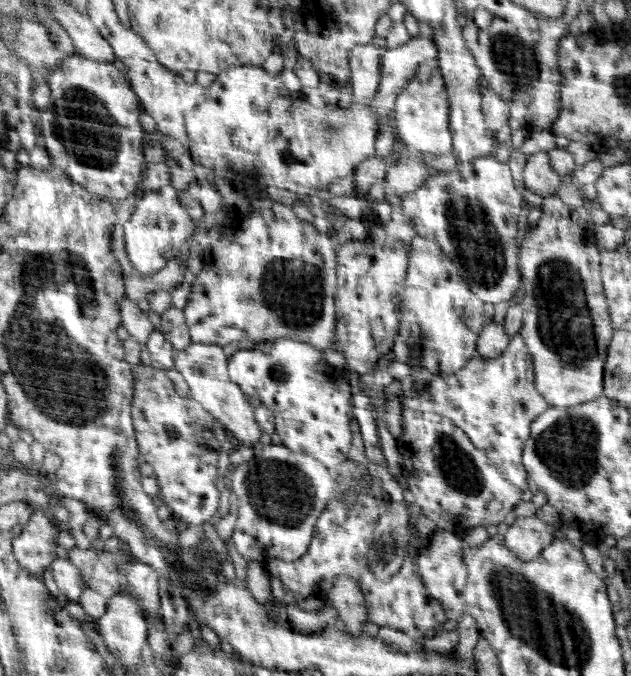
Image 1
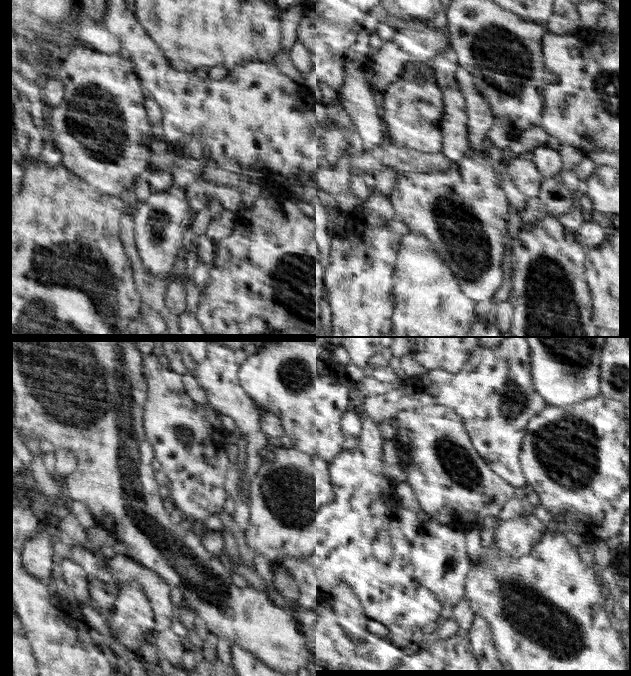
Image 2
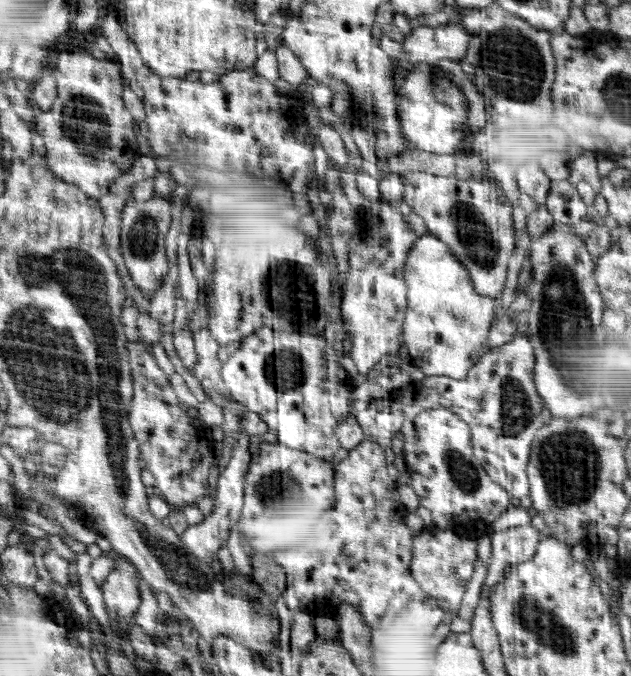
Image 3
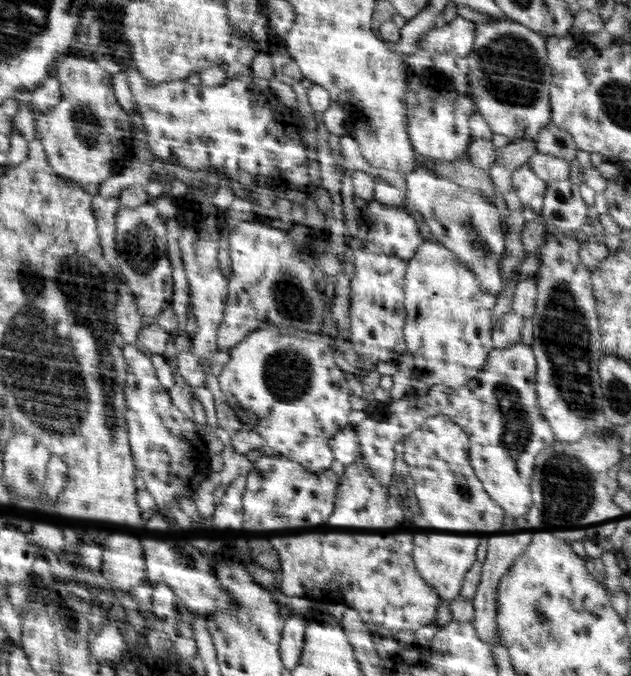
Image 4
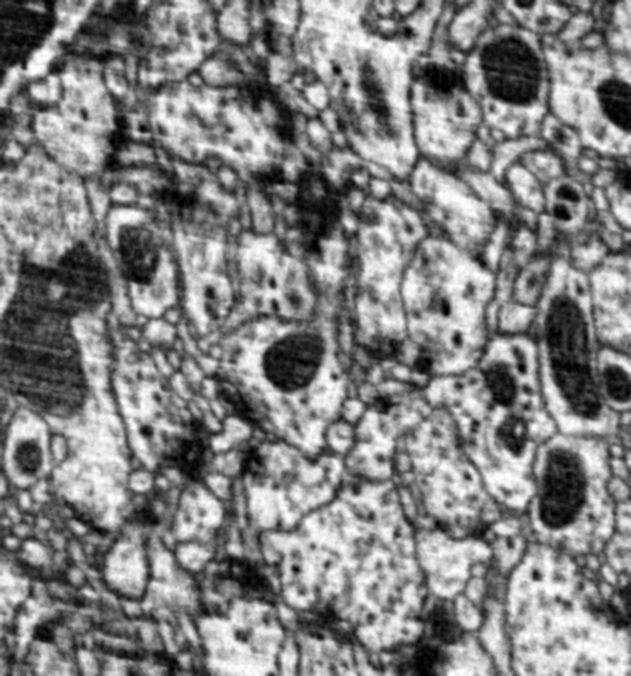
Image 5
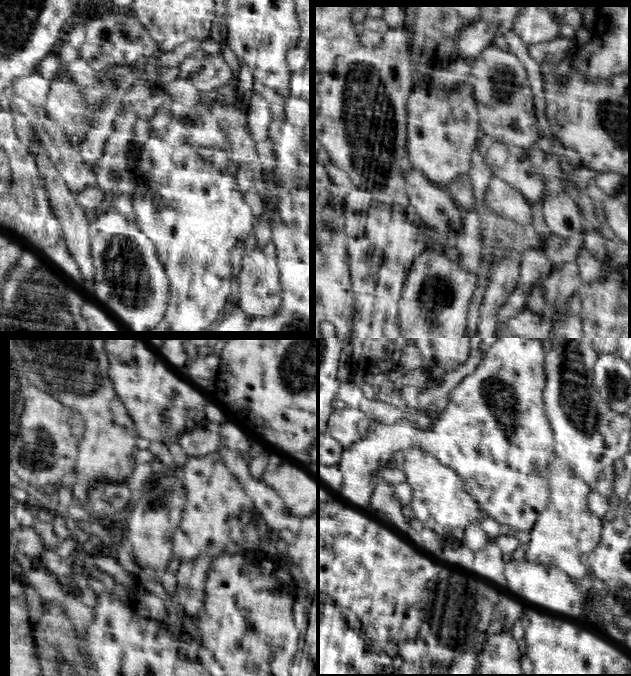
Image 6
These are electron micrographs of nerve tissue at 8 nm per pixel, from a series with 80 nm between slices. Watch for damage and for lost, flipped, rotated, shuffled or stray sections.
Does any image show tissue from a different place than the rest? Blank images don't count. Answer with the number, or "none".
none

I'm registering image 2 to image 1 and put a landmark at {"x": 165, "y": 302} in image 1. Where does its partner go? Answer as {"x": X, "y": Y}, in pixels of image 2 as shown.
{"x": 176, "y": 297}

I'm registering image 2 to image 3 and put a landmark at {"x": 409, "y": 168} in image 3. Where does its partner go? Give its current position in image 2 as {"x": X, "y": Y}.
{"x": 397, "y": 166}

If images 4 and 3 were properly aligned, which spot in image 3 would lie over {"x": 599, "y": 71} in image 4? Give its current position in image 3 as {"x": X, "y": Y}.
{"x": 599, "y": 68}

